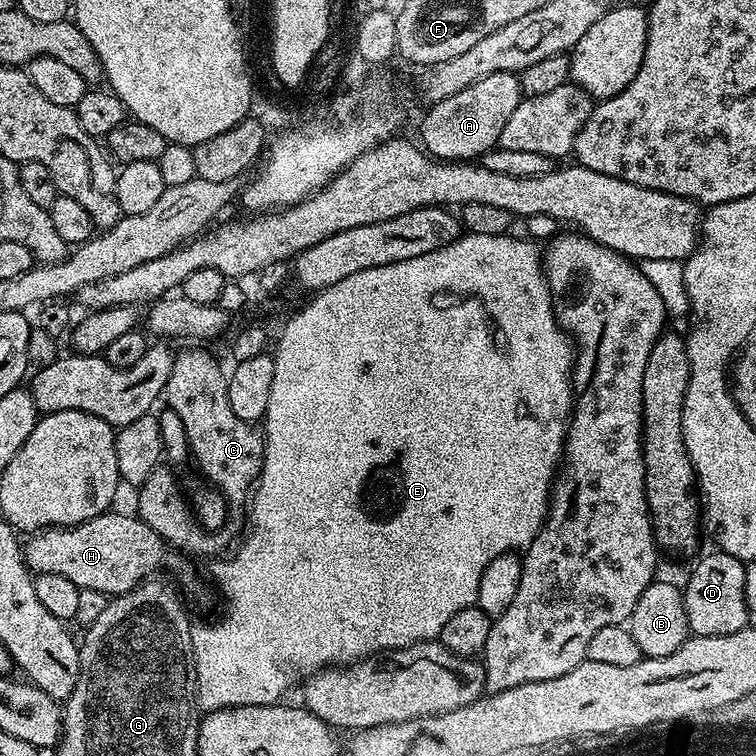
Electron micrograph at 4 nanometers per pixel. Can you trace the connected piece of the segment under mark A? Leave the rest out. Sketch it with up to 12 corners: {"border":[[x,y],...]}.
{"border":[[517,73],[490,74],[431,105],[419,143],[441,162],[499,145],[521,99]]}

